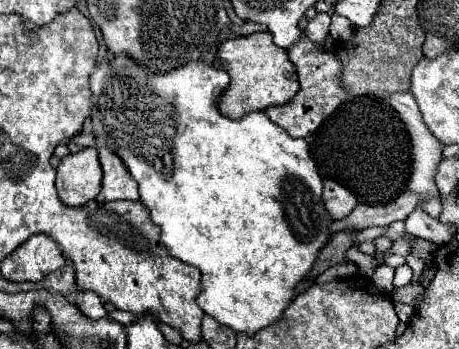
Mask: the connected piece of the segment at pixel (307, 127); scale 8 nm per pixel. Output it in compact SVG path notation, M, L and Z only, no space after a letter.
M303 32L303 40L299 40L299 44L295 44L295 48L287 48L289 52L289 60L293 62L293 66L297 68L299 74L299 94L295 94L291 98L291 102L283 104L283 106L271 106L265 110L265 114L283 130L287 130L287 134L291 134L293 138L305 138L309 134L313 134L321 122L325 118L329 118L337 106L347 98L345 88L341 86L341 62L335 54L325 52L321 48L317 48L309 38L307 32Z

